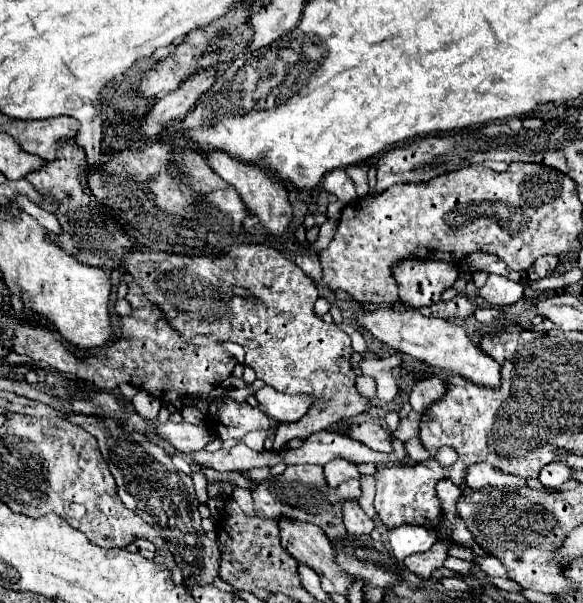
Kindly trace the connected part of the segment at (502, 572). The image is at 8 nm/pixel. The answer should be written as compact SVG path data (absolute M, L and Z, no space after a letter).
M477 556L477 558L473 558L473 564L477 564L489 576L503 576L503 578L507 578L505 566L497 558L493 558L493 556L485 556L485 558Z

